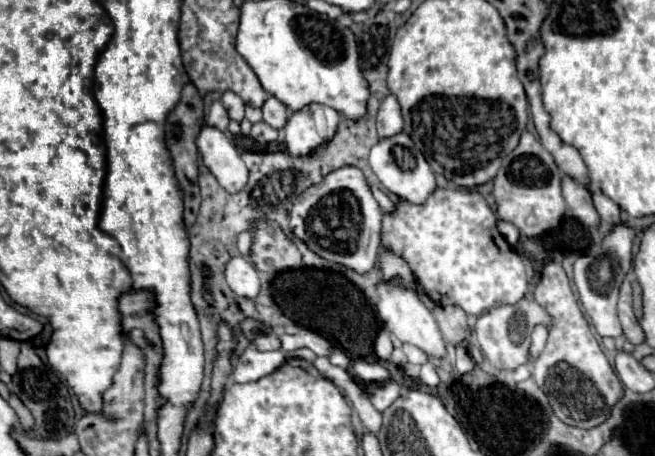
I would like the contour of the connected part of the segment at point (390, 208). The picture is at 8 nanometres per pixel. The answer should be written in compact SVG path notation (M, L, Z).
M371 185L371 191L373 191L377 203L381 205L381 211L383 211L383 213L395 213L395 205L393 205L393 201L391 201L391 199L389 199L377 185Z

